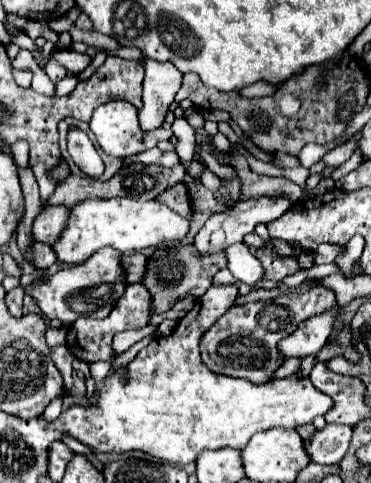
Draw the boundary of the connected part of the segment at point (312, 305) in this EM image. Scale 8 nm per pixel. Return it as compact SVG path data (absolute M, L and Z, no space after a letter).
M312 288L310 292L304 292L300 296L278 296L272 300L232 306L200 338L202 364L216 374L264 384L272 378L274 370L282 364L282 362L276 362L278 342L290 336L300 322L316 314L330 312L332 308L336 308L336 298L330 288Z

